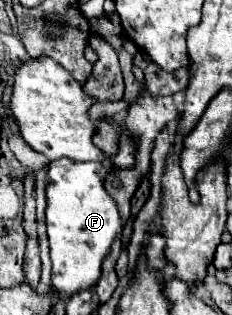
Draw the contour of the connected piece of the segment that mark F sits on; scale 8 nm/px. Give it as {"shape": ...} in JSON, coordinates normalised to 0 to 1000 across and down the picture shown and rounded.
{"shape":[[[216,511],[198,549],[198,727],[224,822],[224,911],[276,937],[319,937],[422,898],[440,829],[491,752],[526,733],[526,702],[483,625],[448,600],[457,530],[422,511]]]}

